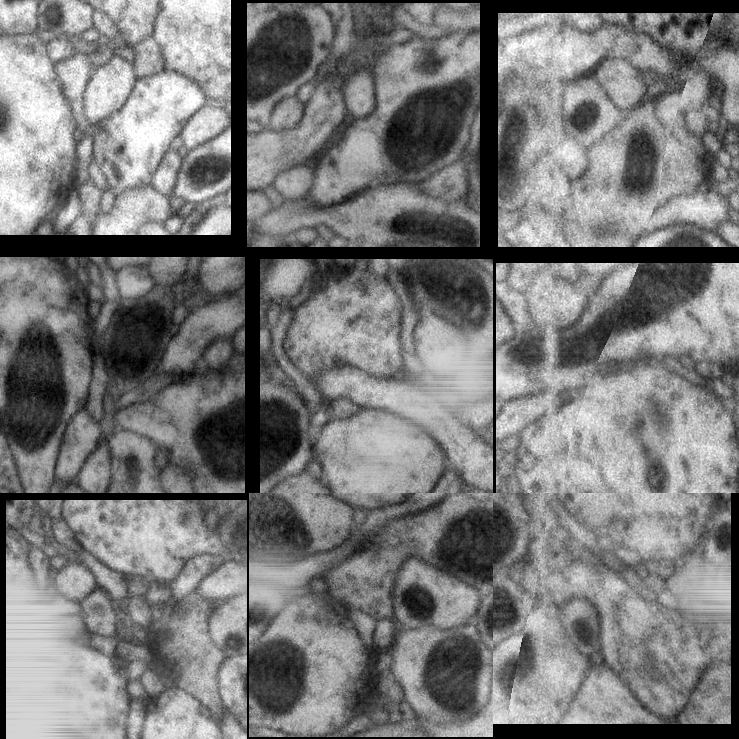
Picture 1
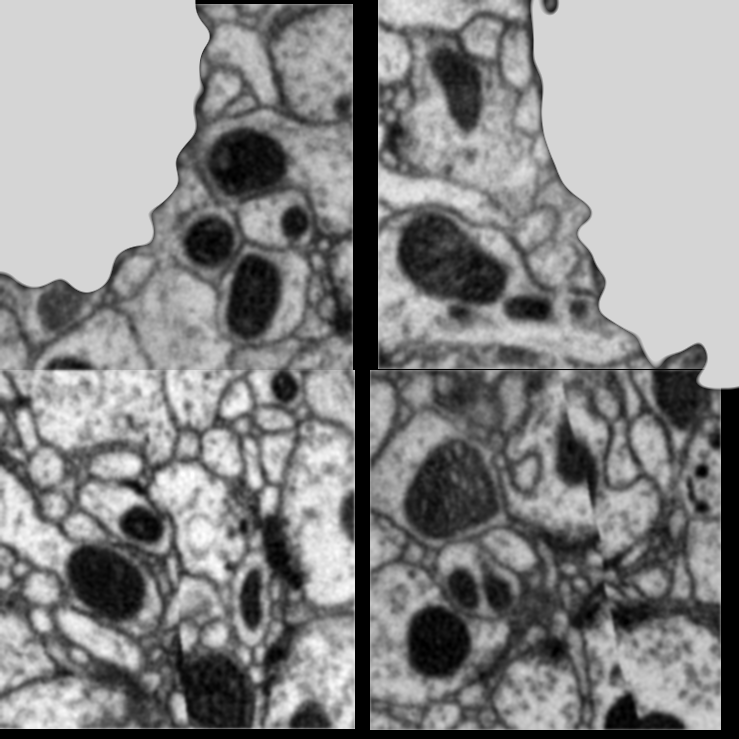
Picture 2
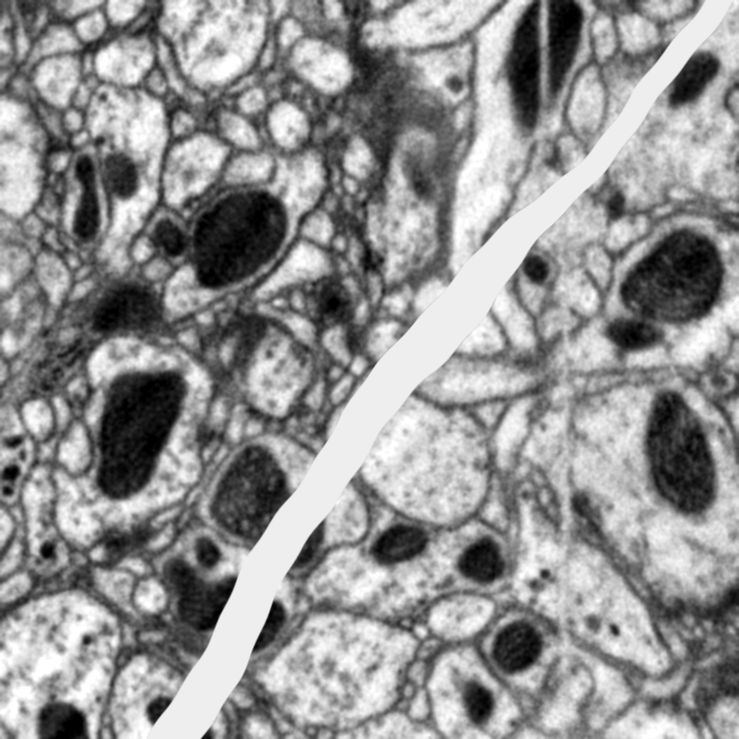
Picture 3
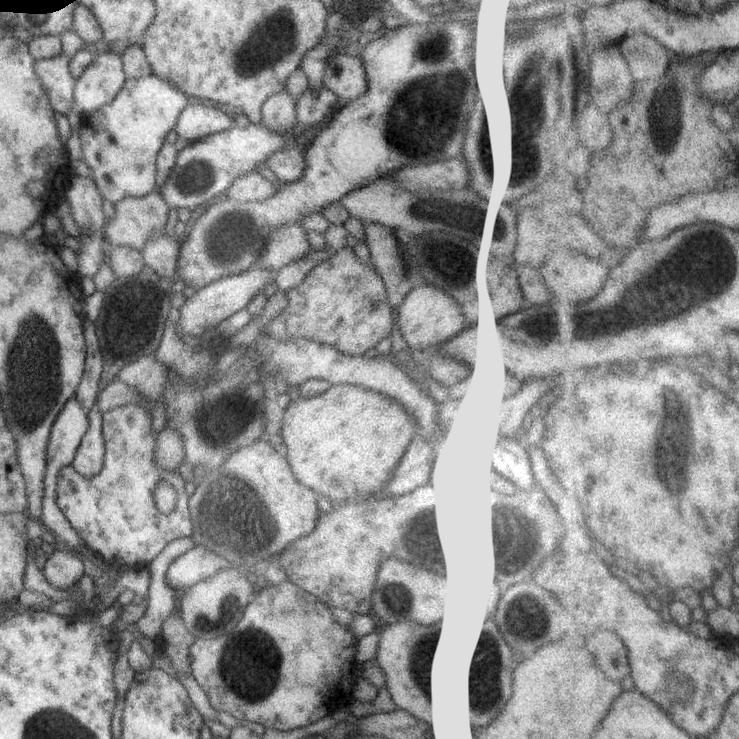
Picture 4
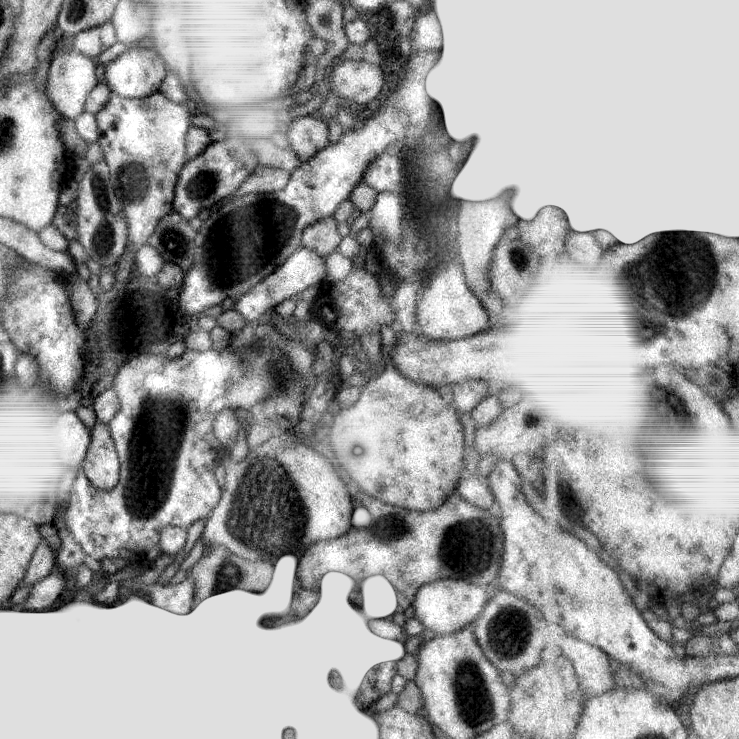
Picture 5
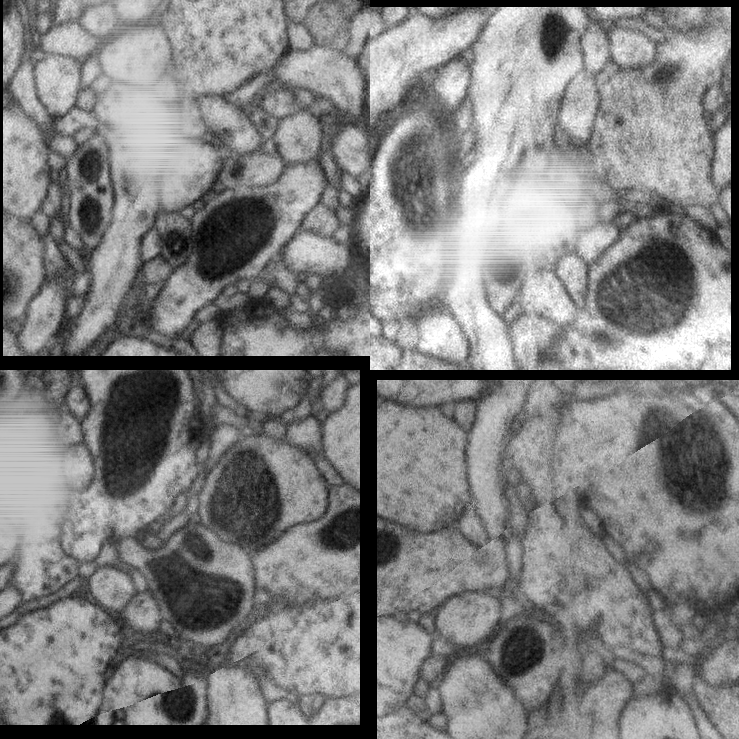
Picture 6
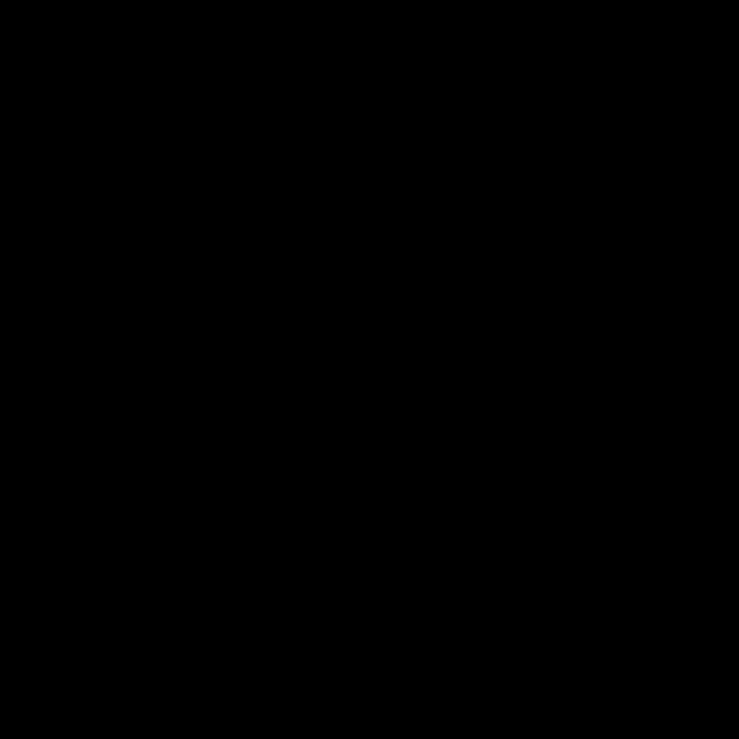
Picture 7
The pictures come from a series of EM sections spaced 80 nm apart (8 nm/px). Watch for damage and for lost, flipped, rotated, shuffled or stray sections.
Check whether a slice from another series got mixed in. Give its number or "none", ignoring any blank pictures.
none

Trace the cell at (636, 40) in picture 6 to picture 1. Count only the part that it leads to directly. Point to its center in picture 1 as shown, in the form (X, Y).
(626, 84)

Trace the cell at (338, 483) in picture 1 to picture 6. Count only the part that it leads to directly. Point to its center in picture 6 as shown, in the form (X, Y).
(407, 465)

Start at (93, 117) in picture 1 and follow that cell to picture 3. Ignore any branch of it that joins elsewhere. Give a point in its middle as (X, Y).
(127, 60)

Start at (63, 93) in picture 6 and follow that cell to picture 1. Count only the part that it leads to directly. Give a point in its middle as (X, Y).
(74, 74)

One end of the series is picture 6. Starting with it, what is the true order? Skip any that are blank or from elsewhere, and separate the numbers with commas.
6, 3, 5, 2, 4, 1

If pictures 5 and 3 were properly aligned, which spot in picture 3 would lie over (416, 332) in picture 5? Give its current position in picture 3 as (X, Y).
(401, 321)

